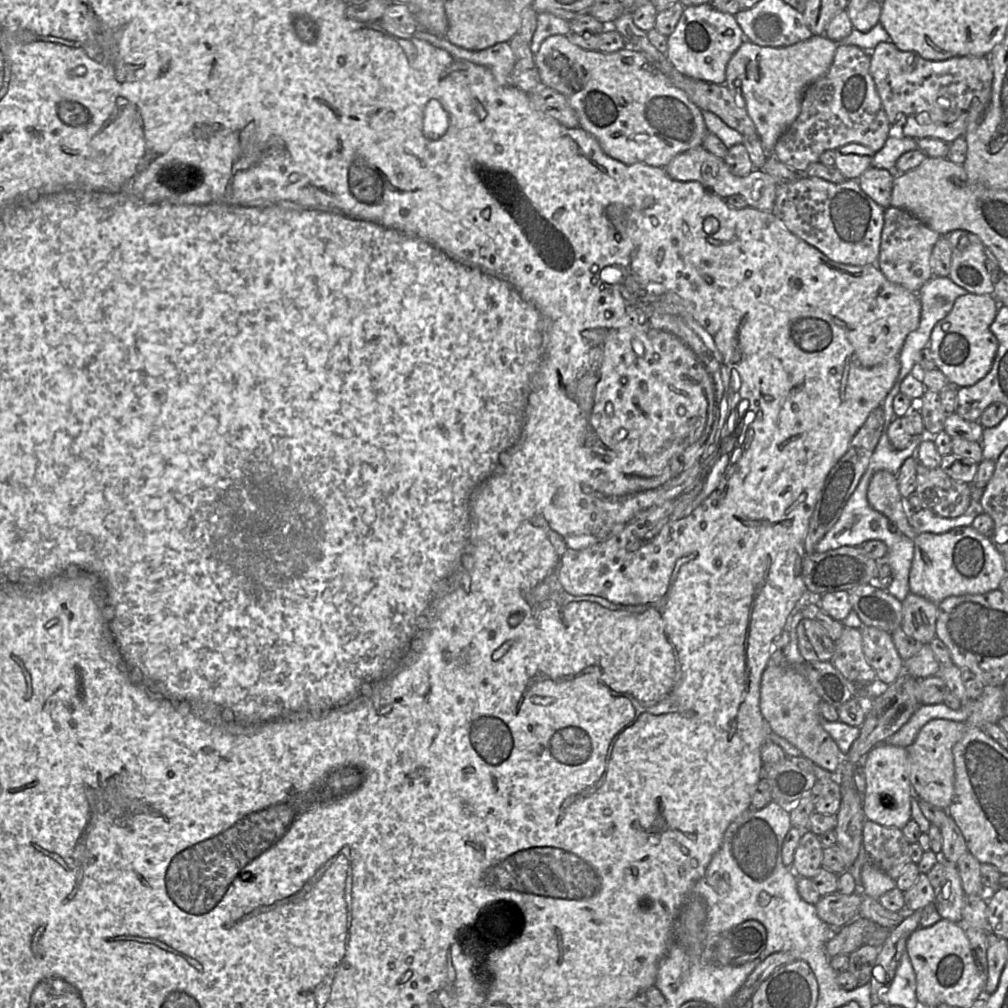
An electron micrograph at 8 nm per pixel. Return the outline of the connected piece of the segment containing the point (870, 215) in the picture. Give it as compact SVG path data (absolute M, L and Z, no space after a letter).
M803 174L794 181L777 184L772 213L790 232L820 250L830 260L864 266L877 263L885 210L860 188L857 180L832 183Z

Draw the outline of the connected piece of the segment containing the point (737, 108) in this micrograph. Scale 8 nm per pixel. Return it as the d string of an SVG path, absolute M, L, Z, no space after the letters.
M671 70L664 73L671 83L683 90L689 99L701 110L710 111L720 117L725 124L742 135L756 134L756 127L749 117L744 99L725 84L710 83Z

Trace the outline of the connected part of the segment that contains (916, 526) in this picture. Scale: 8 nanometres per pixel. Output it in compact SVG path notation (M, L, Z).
M979 507L972 508L956 518L944 518L934 514L932 511L921 509L919 512L909 514L908 520L916 534L933 533L942 534L956 527L971 526L977 514L983 513Z

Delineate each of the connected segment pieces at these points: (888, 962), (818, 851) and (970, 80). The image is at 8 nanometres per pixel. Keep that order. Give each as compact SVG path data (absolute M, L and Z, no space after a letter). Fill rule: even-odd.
M933 906L914 910L903 921L890 930L884 943L879 947L879 952L872 970L871 985L872 1006L881 1003L879 992L886 988L893 980L903 953L906 951L906 940L920 927L925 916L934 911Z
M807 831L794 853L793 872L798 877L813 878L822 867L823 848L819 836Z
M890 40L879 43L870 52L870 73L890 126L905 118L902 134L913 139L937 138L950 144L963 137L970 124L981 119L991 100L993 69L988 56L961 56L932 61L914 51L899 50Z

